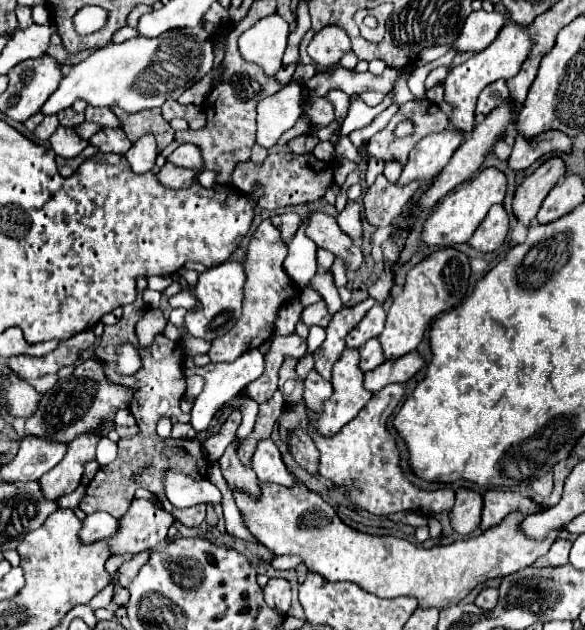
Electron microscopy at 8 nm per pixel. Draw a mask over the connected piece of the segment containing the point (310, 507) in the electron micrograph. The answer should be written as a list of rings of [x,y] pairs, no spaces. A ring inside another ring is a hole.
[[[261,482],[261,494],[261,500],[247,498],[243,492],[235,492],[233,496],[245,526],[273,554],[301,556],[309,572],[317,572],[329,582],[355,582],[381,598],[413,596],[423,610],[443,610],[459,604],[477,584],[531,566],[557,538],[557,534],[549,534],[543,542],[529,540],[517,528],[525,516],[509,514],[501,524],[485,530],[477,538],[465,538],[447,546],[439,544],[427,550],[395,536],[371,536],[347,526],[335,508],[305,484],[285,488]]]

